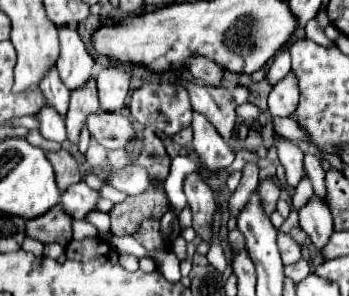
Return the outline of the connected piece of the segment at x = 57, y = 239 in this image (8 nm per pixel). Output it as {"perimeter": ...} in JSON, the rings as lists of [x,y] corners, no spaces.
{"perimeter":[[[58,203],[42,217],[36,217],[34,221],[26,221],[26,235],[42,243],[68,245],[72,241],[72,217]]]}

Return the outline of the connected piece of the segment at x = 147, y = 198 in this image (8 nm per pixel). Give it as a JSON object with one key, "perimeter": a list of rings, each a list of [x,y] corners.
{"perimeter":[[[150,185],[142,195],[126,197],[110,211],[114,235],[134,235],[146,217],[160,219],[168,211],[168,197],[162,187]]]}

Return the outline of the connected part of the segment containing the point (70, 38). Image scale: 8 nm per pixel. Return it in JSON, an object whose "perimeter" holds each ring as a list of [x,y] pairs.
{"perimeter":[[[76,25],[60,29],[60,57],[56,65],[62,83],[70,91],[82,89],[94,77],[94,59],[78,35]]]}

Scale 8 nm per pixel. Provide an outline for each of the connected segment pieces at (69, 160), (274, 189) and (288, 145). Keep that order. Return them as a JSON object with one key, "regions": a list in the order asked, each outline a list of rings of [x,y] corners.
{"regions":[[[[58,151],[58,153],[46,153],[46,157],[50,157],[50,163],[54,167],[56,173],[56,183],[60,187],[60,193],[64,193],[70,185],[78,183],[82,177],[78,173],[78,163],[74,161],[74,157],[68,151]]],[[[260,181],[258,191],[260,191],[262,197],[264,197],[264,209],[266,209],[266,213],[270,215],[270,213],[276,209],[276,201],[278,201],[280,189],[278,189],[278,185],[276,185],[274,181]]],[[[274,137],[274,147],[278,151],[280,163],[286,169],[288,183],[296,187],[298,181],[302,179],[302,175],[304,175],[304,163],[302,163],[304,153],[302,153],[302,149],[296,143],[292,143],[288,139],[282,139],[282,137]]]]}

